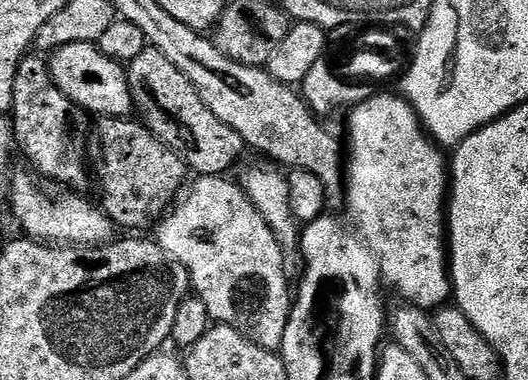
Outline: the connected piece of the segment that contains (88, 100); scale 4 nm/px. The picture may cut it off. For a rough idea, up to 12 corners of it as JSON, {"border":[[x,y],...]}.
{"border":[[94,42],[48,54],[55,87],[98,118],[129,117],[126,66]]}

